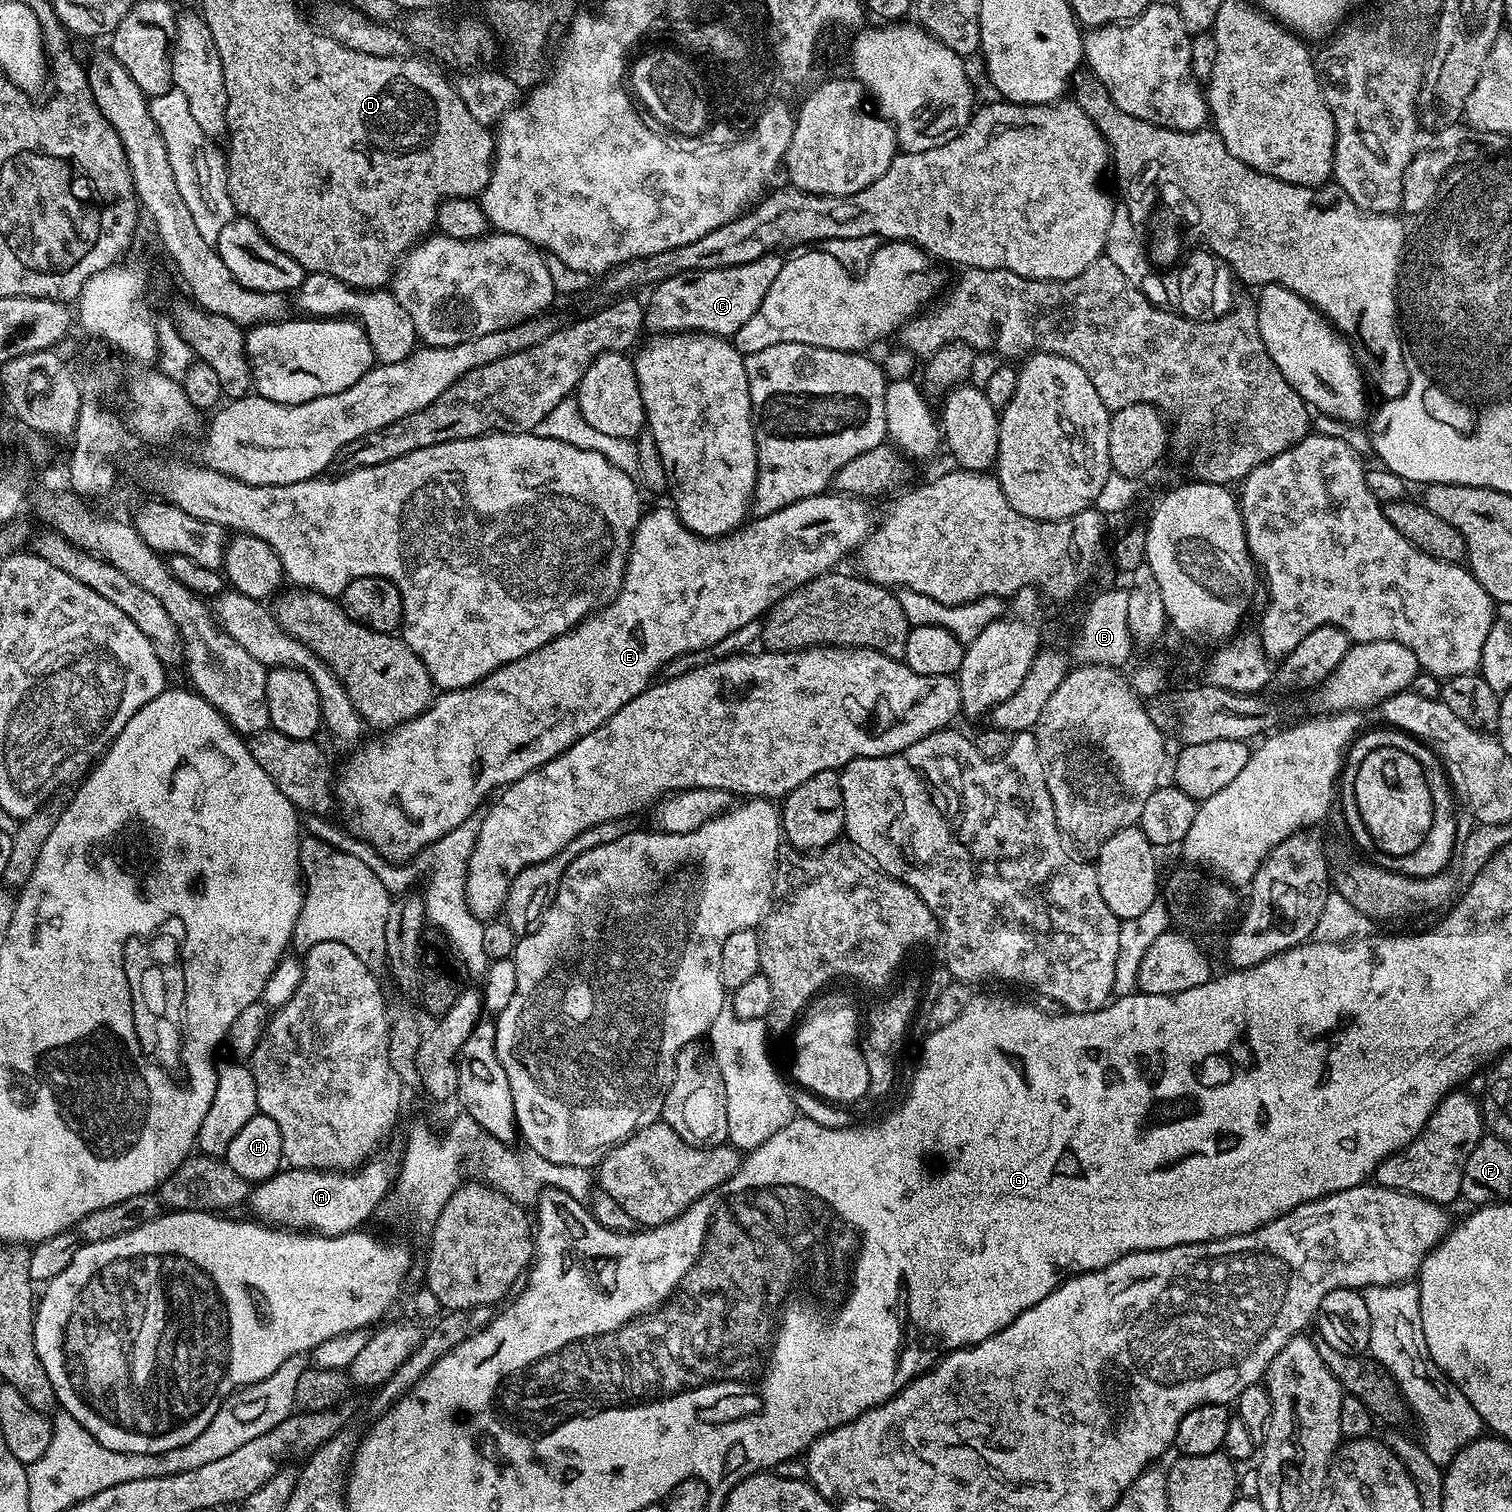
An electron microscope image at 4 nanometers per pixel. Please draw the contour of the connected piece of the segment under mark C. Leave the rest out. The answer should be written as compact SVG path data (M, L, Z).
M779 255L763 256L754 262L746 262L746 266L730 266L706 270L705 272L683 272L674 278L666 278L661 284L651 289L652 297L646 300L644 328L652 334L665 332L708 332L711 336L735 337L736 331L750 318L754 318L754 310L762 306L762 298L770 291L774 278L778 278L778 270L782 270L784 260Z

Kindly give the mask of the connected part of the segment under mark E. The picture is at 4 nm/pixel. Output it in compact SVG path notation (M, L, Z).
M821 494L802 498L769 516L756 516L751 522L737 528L735 532L715 538L699 536L691 532L671 507L656 508L653 512L645 511L641 515L640 525L632 536L632 544L628 547L628 561L624 571L624 581L620 583L620 591L607 604L585 616L575 628L554 638L546 646L494 670L477 684L471 684L469 688L441 691L433 699L431 708L418 714L410 722L387 729L381 735L384 736L381 740L372 740L369 744L361 743L355 749L357 752L341 768L338 768L338 775L334 780L334 800L335 803L340 803L340 812L344 815L350 830L348 832L353 837L372 844L386 861L408 862L419 857L428 845L442 838L447 832L454 831L456 826L466 822L468 816L476 814L480 808L479 804L488 795L491 797L497 790L503 790L515 780L520 780L526 774L538 770L543 764L560 756L570 746L574 746L574 742L578 742L586 734L598 730L598 726L602 726L610 717L618 714L618 710L622 710L626 702L630 702L650 687L657 679L656 671L663 664L678 659L683 652L700 652L703 648L712 648L715 644L722 643L727 636L742 631L747 624L754 623L756 619L759 621L782 597L793 592L798 586L833 571L839 565L836 564L839 560L846 559L851 552L853 555L859 549L874 527L872 512L864 504L867 503L863 499L843 494Z

